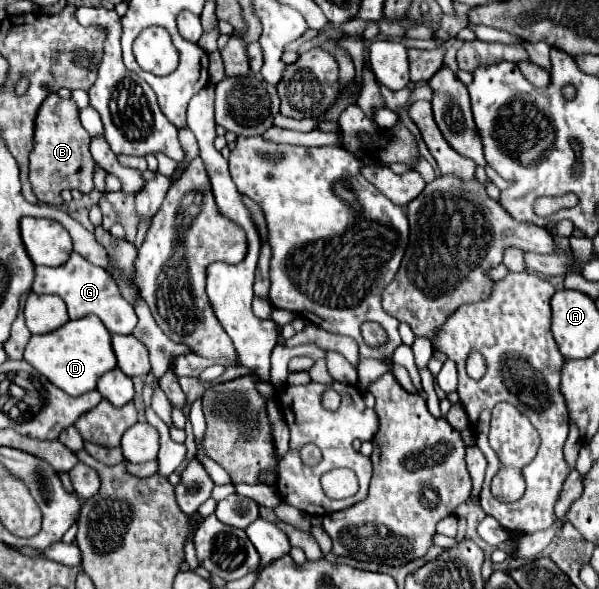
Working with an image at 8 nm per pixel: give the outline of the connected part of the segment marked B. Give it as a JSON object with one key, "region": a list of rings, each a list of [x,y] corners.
{"region":[[[52,93],[42,103],[36,115],[34,151],[30,153],[30,183],[40,203],[60,207],[64,205],[60,197],[64,189],[78,189],[82,193],[90,193],[94,189],[92,177],[96,163],[88,147],[90,147],[90,135],[78,119],[78,107],[74,105],[74,101],[72,99],[62,101],[56,93]]]}

